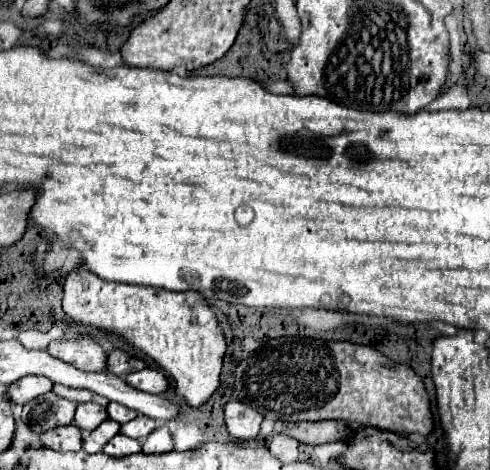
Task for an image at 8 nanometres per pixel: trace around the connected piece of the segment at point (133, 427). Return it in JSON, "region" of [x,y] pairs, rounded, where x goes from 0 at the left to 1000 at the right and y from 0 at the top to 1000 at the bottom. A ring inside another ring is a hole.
{"region":[[[278,887],[278,891],[245,904],[245,921],[257,926],[257,930],[290,938],[314,909],[318,909],[314,891],[306,891],[306,887]]]}

